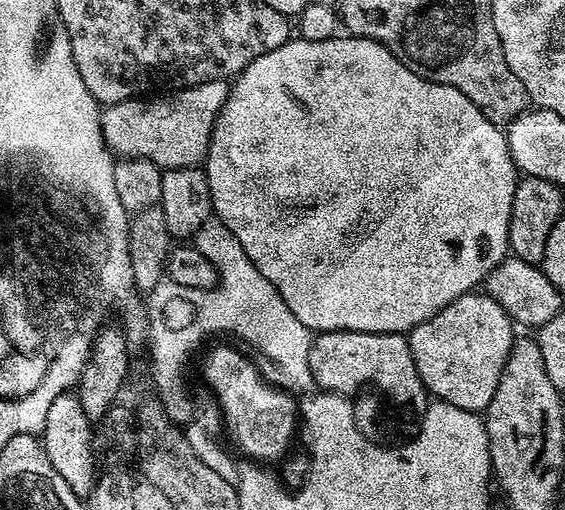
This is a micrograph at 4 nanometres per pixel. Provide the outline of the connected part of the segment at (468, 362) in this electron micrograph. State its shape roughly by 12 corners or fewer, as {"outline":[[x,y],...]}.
{"outline":[[491,296],[408,333],[427,393],[485,413],[516,339]]}

